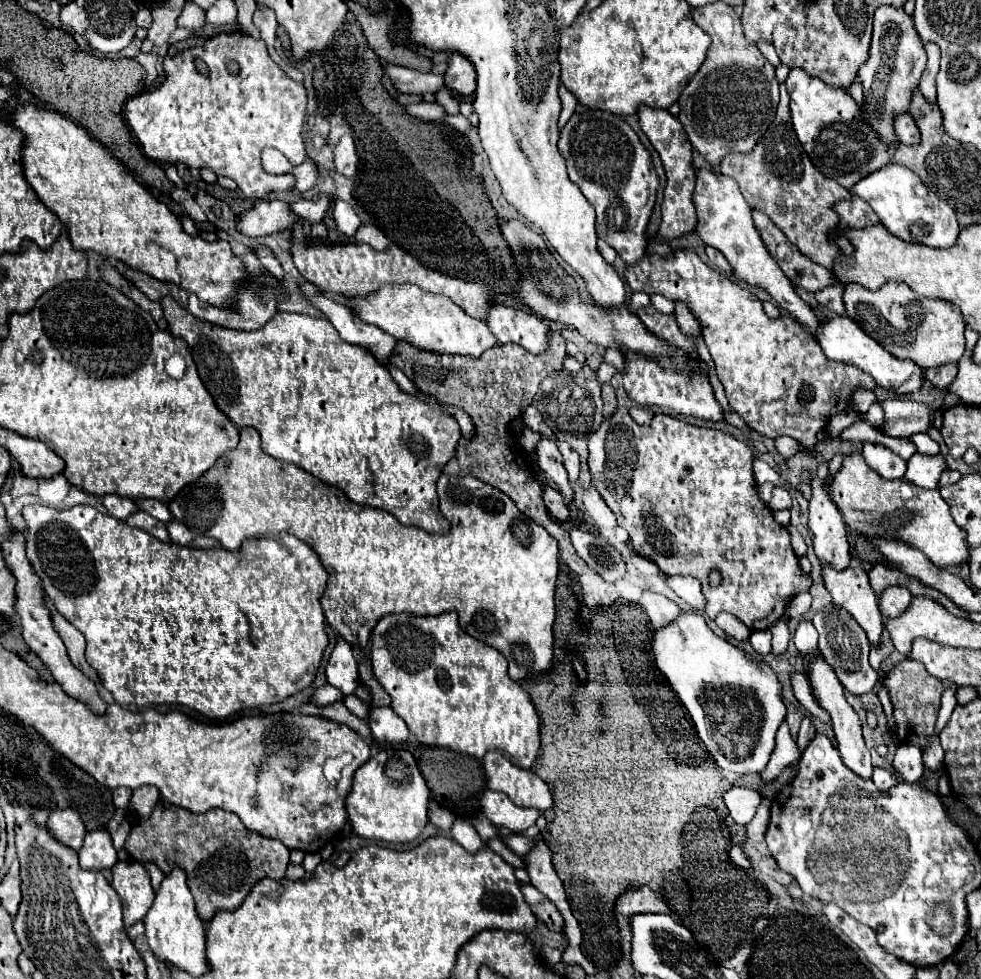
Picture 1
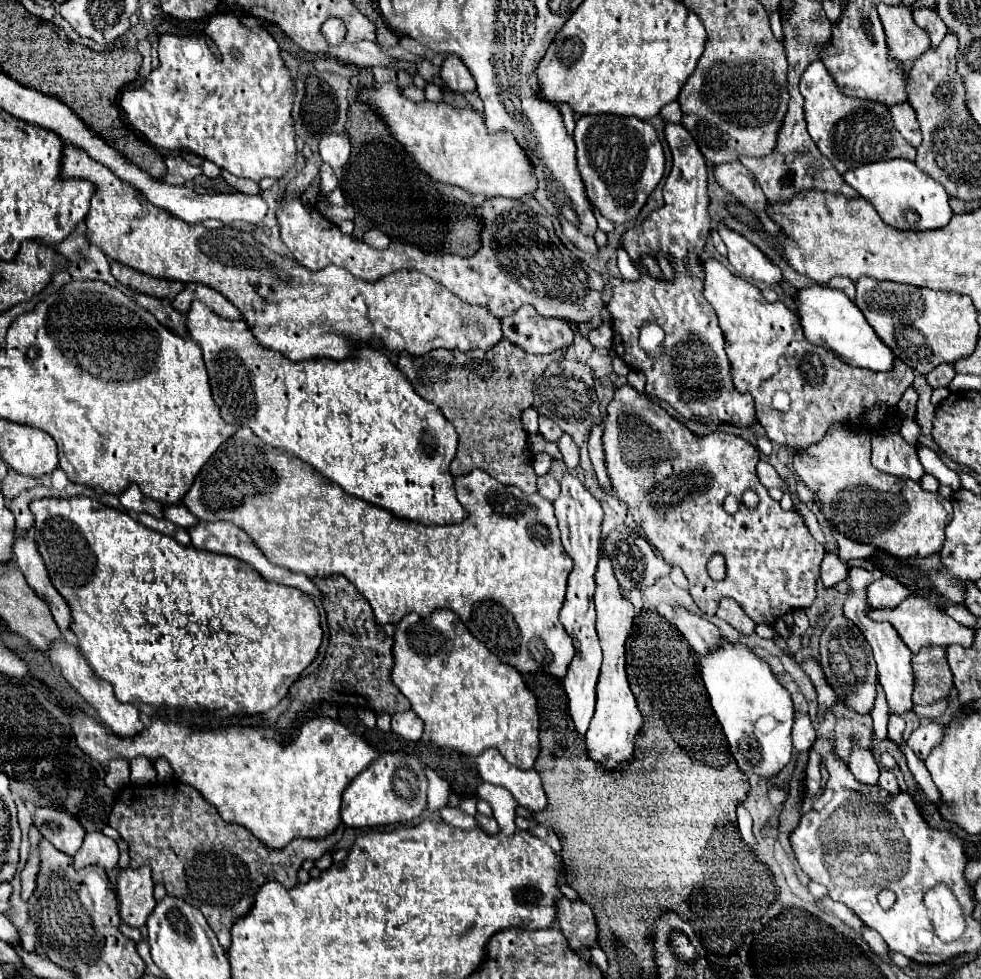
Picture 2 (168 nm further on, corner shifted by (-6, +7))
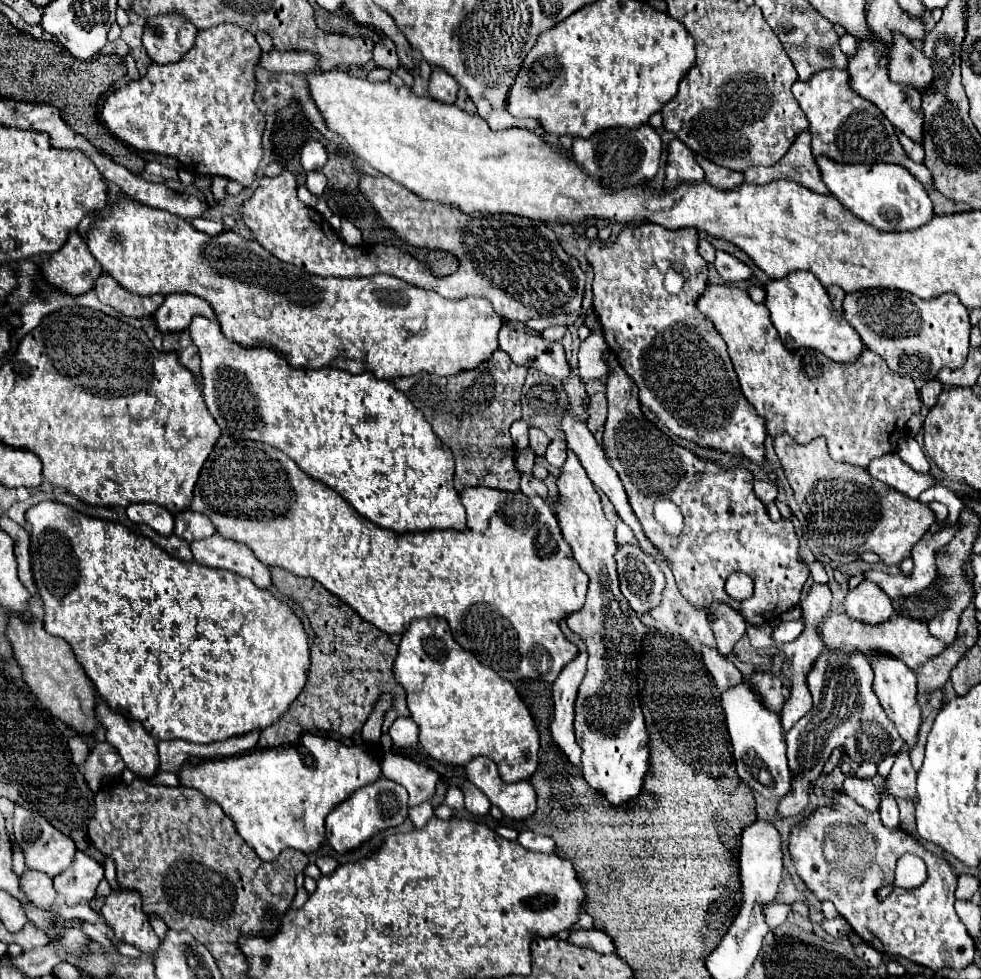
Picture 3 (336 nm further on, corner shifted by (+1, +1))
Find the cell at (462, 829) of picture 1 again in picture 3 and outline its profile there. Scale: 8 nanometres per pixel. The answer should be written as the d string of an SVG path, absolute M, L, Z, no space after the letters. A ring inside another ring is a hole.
M450 788L448 794L446 794L446 804L452 808L452 810L464 810L464 794L462 790L458 788Z

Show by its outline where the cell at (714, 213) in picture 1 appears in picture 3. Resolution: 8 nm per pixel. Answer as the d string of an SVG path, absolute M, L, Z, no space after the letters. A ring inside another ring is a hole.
M718 250L716 252L716 262L714 262L718 274L726 280L726 282L744 282L748 278L752 278L752 270L740 262L738 258L734 258L732 254L728 252L722 252Z

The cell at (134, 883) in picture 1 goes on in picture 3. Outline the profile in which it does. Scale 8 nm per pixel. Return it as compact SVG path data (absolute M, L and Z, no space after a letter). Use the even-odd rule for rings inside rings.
M118 888L106 896L102 916L122 942L136 944L144 954L158 948L158 936L142 910L142 896L132 888Z

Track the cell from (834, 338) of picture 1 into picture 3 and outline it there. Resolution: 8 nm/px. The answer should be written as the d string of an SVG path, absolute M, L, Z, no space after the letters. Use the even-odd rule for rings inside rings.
M792 272L782 280L772 280L766 286L764 306L770 310L772 324L778 328L778 334L784 344L790 342L792 338L796 346L814 348L824 356L828 356L830 360L842 362L842 364L858 360L858 356L862 356L862 352L866 350L860 336L846 322L844 312L832 306L832 300L826 288L810 272Z

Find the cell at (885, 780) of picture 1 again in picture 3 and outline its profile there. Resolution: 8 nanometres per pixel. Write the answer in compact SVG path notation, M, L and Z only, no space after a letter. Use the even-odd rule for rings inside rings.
M880 796L880 816L882 816L882 824L888 826L888 828L894 828L898 826L898 806L896 806L896 800L890 798L890 796Z

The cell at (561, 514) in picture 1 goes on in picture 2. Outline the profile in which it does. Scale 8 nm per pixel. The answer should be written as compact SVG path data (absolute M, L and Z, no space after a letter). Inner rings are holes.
M545 474L545 476L539 476L537 478L537 488L539 488L539 494L543 498L549 498L553 502L553 498L557 498L557 492L561 490L559 488L559 482L551 476L551 474Z

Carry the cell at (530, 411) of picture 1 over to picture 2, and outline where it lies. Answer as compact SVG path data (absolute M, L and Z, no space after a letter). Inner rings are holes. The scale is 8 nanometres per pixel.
M539 416L539 432L549 442L557 442L563 436L563 430L555 422L551 422L549 418L545 418L545 416Z

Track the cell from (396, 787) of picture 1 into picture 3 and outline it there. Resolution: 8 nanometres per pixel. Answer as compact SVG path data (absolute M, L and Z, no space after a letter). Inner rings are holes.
M384 776L368 786L358 788L354 794L350 794L344 802L340 802L328 816L326 816L326 840L336 852L346 852L368 838L372 838L376 832L400 826L408 818L408 792L402 788L402 784L394 784L394 780L386 780Z

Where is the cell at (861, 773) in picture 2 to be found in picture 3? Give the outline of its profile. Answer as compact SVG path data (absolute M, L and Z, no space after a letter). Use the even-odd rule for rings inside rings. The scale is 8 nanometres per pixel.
M848 776L844 780L844 792L854 798L860 806L864 806L868 812L876 812L880 804L880 794L876 786L870 780L858 778L858 776Z

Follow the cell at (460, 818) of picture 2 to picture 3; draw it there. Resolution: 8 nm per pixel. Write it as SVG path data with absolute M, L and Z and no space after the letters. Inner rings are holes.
M426 802L422 806L416 806L416 808L410 808L408 818L414 822L416 828L422 828L430 818L434 818L434 808L432 808L430 802Z

